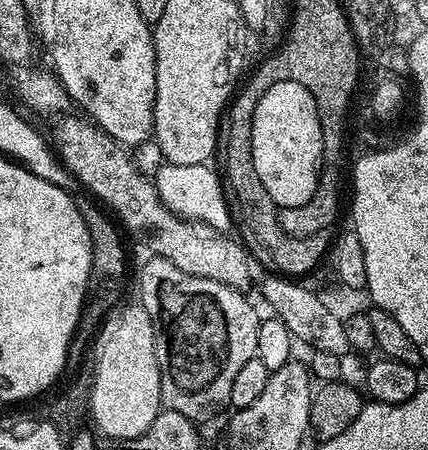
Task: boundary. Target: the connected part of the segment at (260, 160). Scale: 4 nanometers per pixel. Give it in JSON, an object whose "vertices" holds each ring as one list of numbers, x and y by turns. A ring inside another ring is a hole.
{"vertices":[[275,82,271,90,259,98,251,117,251,154,255,158,255,174,263,182,263,190,281,208,298,208,309,202,316,192,318,173,322,167,321,134,317,103,299,82]]}

